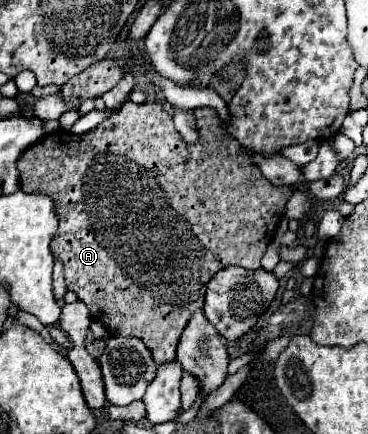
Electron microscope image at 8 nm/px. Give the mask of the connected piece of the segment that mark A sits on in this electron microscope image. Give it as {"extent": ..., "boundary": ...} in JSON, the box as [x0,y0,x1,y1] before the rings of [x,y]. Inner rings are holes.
{"extent":[18,100,292,366],"boundary":[[[128,100],[114,118],[98,128],[78,136],[56,132],[30,146],[18,160],[20,190],[48,194],[54,202],[58,230],[50,246],[52,254],[64,262],[66,288],[76,292],[78,300],[88,306],[90,318],[100,322],[112,336],[140,338],[158,366],[176,360],[178,338],[190,316],[202,310],[206,284],[218,270],[232,264],[248,270],[260,268],[260,260],[292,196],[292,188],[272,186],[254,168],[250,152],[226,136],[212,106],[196,108],[194,116],[198,116],[200,138],[196,144],[186,144],[162,104],[134,104]],[[120,116],[132,116],[138,130],[134,142],[120,144],[120,124],[124,120]]]}

